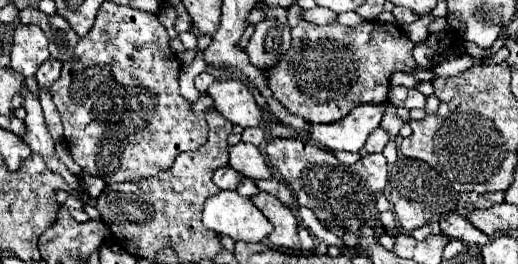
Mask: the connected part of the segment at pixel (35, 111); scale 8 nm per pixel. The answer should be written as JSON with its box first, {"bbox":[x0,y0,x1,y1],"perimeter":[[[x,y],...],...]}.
{"bbox":[21,86,79,188],"perimeter":[[[23,86],[23,108],[27,112],[25,116],[25,128],[27,132],[21,136],[23,142],[33,150],[33,152],[39,152],[45,162],[47,162],[47,168],[51,168],[53,172],[61,174],[67,182],[71,182],[71,186],[79,188],[79,182],[77,182],[77,176],[69,172],[69,168],[57,158],[55,154],[55,142],[51,138],[51,134],[47,132],[47,126],[45,126],[45,118],[43,118],[43,110],[41,110],[41,104],[39,104],[39,98],[37,94],[33,94],[27,86]]]}

